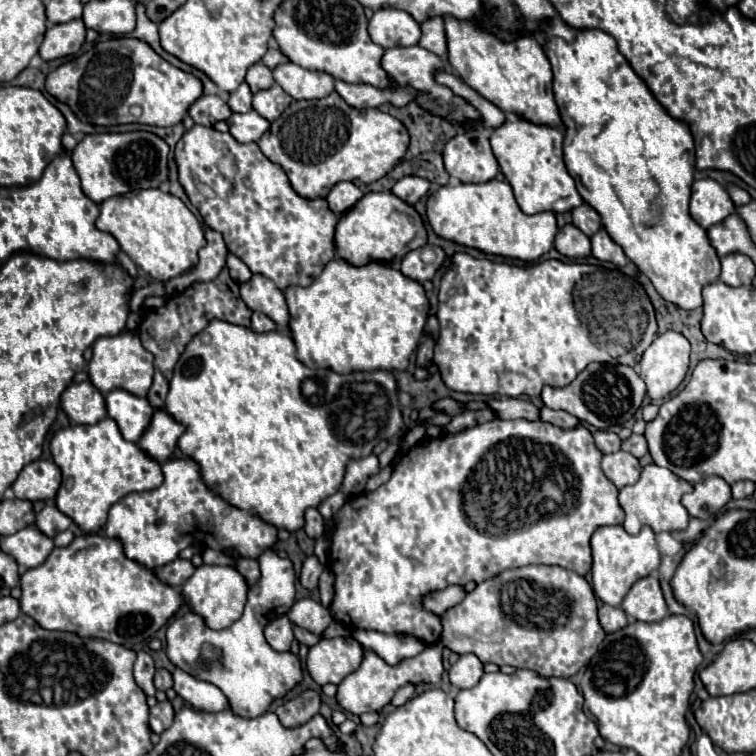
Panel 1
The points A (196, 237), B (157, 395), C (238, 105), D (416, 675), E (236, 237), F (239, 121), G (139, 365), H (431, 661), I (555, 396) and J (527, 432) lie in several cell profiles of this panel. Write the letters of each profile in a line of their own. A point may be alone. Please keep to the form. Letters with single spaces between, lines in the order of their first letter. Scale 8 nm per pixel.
A
B
C
D H
E
F
G
I
J

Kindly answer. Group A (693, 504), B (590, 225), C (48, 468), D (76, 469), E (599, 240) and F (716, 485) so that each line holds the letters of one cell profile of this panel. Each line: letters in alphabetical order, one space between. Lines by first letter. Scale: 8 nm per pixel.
A F
B
C
D
E

